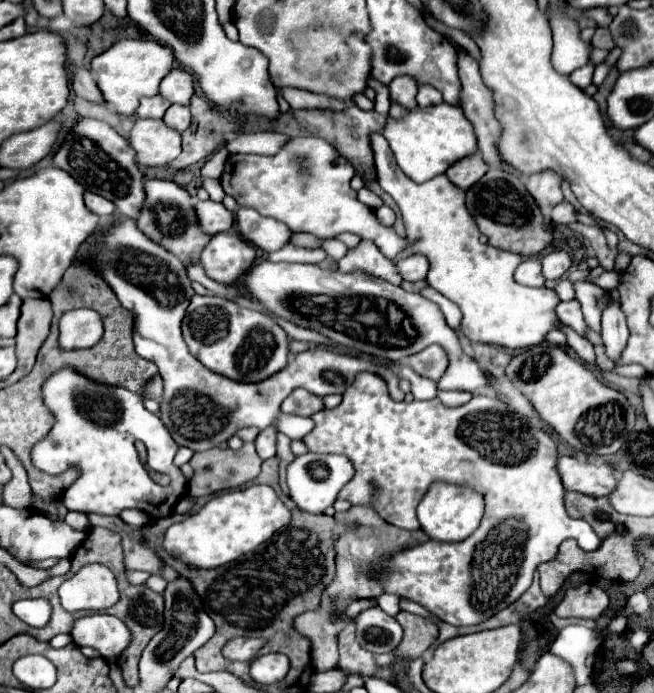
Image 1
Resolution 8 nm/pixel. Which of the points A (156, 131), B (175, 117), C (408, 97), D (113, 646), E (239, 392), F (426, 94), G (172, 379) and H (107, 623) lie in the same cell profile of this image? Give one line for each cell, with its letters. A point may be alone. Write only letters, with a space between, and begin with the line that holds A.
A
B
C
D H
E G
F

